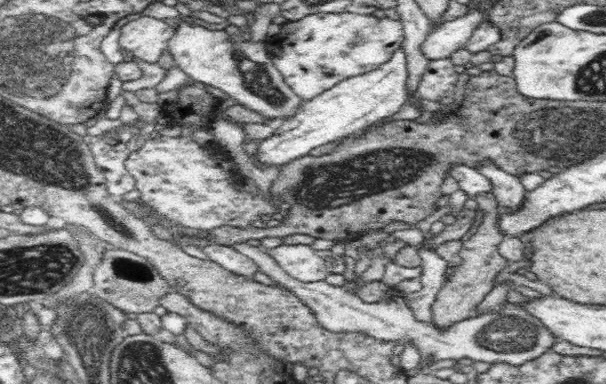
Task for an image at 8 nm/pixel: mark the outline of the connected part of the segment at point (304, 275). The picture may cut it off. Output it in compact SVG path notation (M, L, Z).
M281 244L268 252L282 269L301 282L322 281L330 274L327 261L309 245Z

